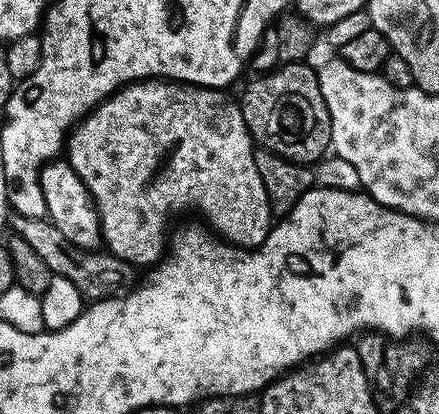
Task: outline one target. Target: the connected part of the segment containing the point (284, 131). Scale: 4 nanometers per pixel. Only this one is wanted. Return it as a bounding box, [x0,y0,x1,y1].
[240,61,331,164]

